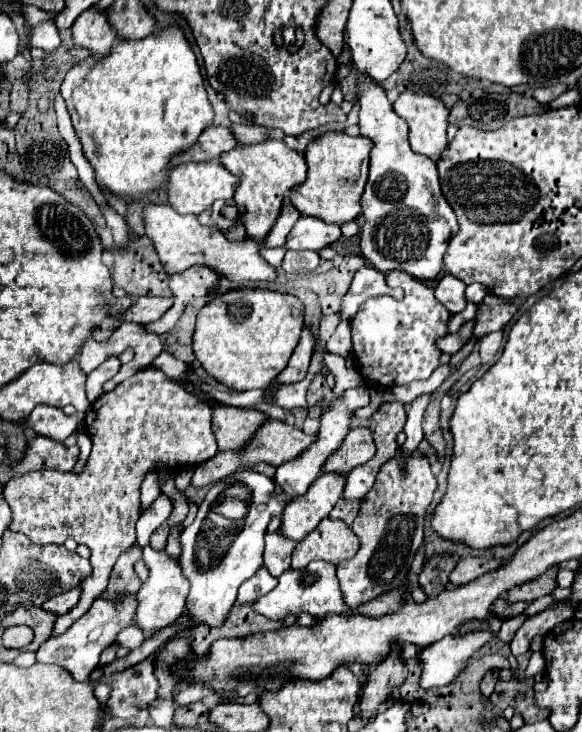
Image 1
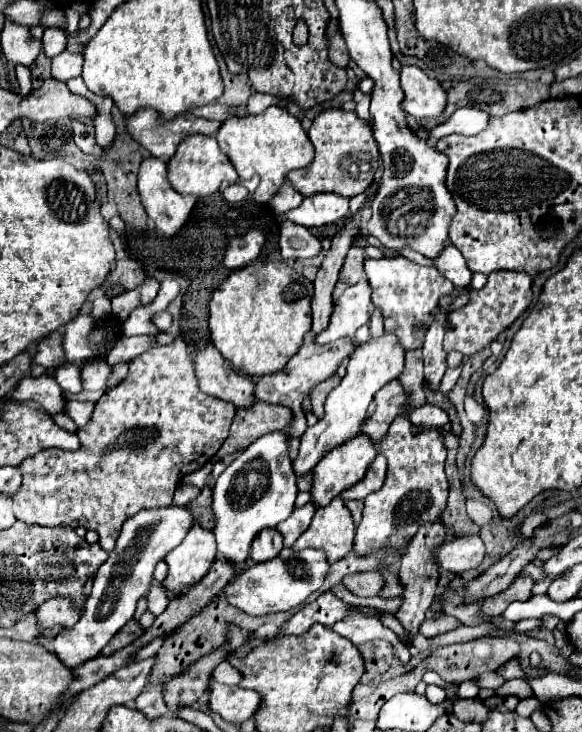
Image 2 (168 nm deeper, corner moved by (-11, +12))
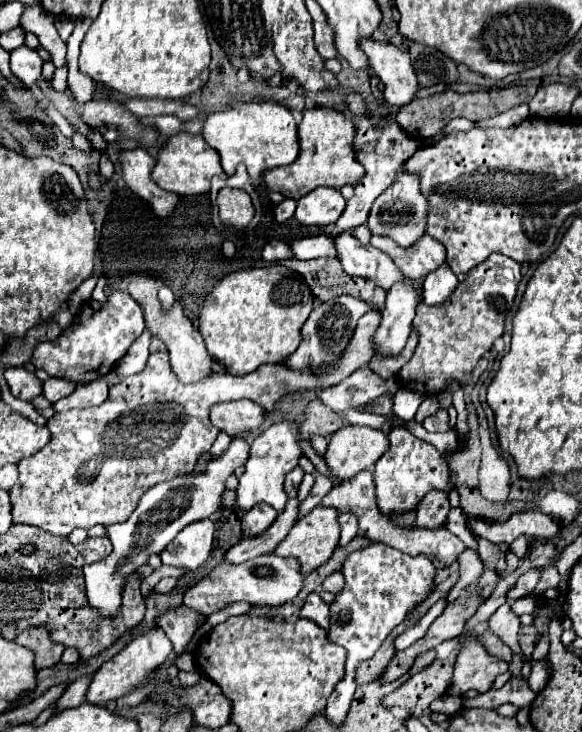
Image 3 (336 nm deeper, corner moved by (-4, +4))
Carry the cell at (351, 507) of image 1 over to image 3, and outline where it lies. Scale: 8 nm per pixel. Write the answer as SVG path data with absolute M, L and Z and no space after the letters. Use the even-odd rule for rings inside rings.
M339 514L339 524L341 524L341 538L339 544L345 546L349 544L355 534L357 534L357 516L355 514Z

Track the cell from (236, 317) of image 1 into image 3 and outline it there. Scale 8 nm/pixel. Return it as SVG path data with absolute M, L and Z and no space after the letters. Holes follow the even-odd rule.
M281 264L237 270L209 292L199 314L199 332L207 352L233 376L255 372L261 364L277 364L301 344L301 326L313 310L313 294L305 280Z

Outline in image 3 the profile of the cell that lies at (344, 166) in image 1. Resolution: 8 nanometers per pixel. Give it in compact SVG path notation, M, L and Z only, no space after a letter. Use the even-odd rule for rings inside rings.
M317 106L313 110L303 112L303 120L299 124L299 144L301 152L299 158L281 168L273 168L271 172L265 172L265 184L273 190L283 194L285 198L299 200L311 190L319 186L329 186L329 188L343 188L343 186L355 186L363 176L365 168L357 162L353 140L355 140L357 128L353 120L337 110L327 110L323 106Z

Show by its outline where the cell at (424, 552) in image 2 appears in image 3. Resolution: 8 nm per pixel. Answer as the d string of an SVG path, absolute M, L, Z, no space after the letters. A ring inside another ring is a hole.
M429 492L417 506L415 526L429 530L443 528L447 512L449 512L449 498L445 496L445 492Z

